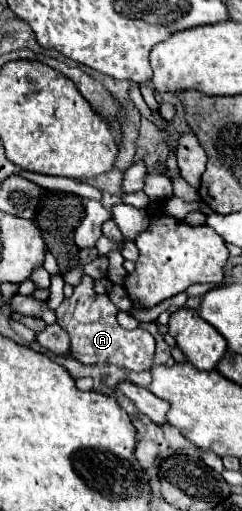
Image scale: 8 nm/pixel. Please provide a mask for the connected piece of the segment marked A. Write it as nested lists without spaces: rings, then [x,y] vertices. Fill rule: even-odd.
[[[83,274],[81,282],[75,286],[75,292],[71,298],[65,298],[63,304],[55,310],[57,324],[65,328],[65,332],[71,338],[71,350],[69,354],[83,362],[83,364],[121,364],[131,372],[149,370],[153,364],[153,352],[155,352],[155,340],[153,336],[143,330],[123,330],[117,324],[117,308],[111,302],[107,294],[95,292],[95,280],[87,274]]]

